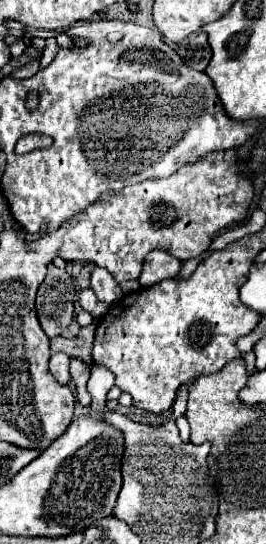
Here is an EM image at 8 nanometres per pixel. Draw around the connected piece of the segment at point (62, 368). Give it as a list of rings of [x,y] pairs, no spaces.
[[[53,353],[51,359],[49,359],[49,371],[53,373],[53,377],[59,381],[59,383],[69,383],[69,355],[67,353]]]

